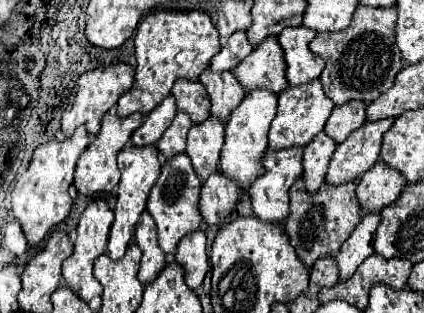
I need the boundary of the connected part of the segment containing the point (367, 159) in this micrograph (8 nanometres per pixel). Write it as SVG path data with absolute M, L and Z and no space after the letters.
M394 118L376 120L376 122L364 122L364 126L354 130L342 144L336 146L326 180L330 184L344 184L360 178L368 168L372 168L380 158L382 134L392 124Z

